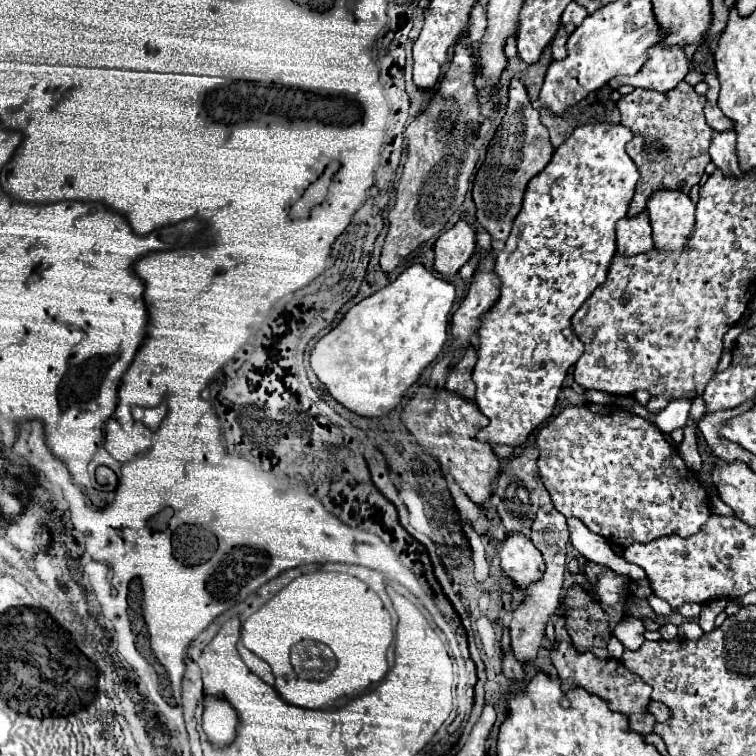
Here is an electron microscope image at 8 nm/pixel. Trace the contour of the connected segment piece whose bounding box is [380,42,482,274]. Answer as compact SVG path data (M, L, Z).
M458 42L448 72L432 102L406 128L408 158L396 192L396 204L388 214L390 228L380 256L380 266L386 274L390 274L412 250L442 232L450 216L464 202L468 178L478 160L474 144L482 124L478 90L474 86L474 62L476 58L470 46Z

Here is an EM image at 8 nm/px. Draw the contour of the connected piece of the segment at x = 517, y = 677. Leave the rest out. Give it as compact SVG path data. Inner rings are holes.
M512 652L502 658L502 672L508 680L514 680L514 682L522 682L526 678L524 666L520 666L520 662L514 658Z

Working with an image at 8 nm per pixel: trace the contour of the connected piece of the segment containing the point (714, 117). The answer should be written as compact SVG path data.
M708 70L704 74L704 82L708 84L708 92L706 92L706 106L704 106L704 112L706 112L706 122L708 126L712 126L712 130L716 132L726 132L726 130L732 130L732 122L718 110L718 76L716 72Z

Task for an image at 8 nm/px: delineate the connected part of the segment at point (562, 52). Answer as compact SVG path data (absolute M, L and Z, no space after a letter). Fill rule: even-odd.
M560 28L556 32L556 38L552 40L552 56L554 56L554 60L566 58L566 40L568 40L568 32L564 28Z

